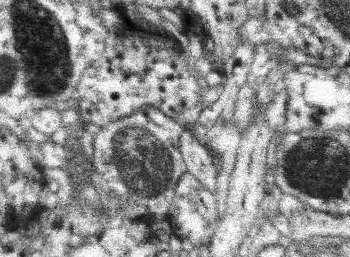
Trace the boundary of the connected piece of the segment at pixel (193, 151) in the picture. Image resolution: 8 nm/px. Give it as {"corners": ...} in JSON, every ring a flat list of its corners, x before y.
{"corners":[[193,139,193,143,188,144,181,140,181,161,185,167,185,171,191,173,195,179,210,191,216,193,219,189,219,182,217,179,219,165,216,156,211,157,208,153,207,147,200,146,198,139]]}

